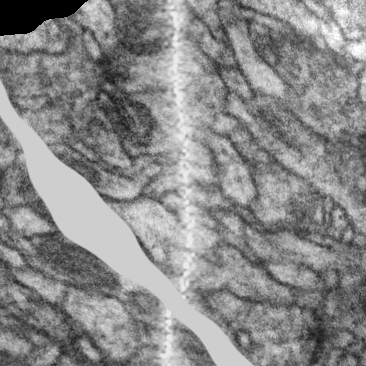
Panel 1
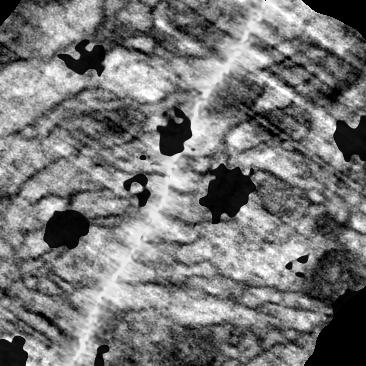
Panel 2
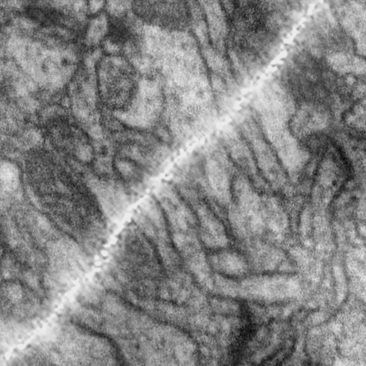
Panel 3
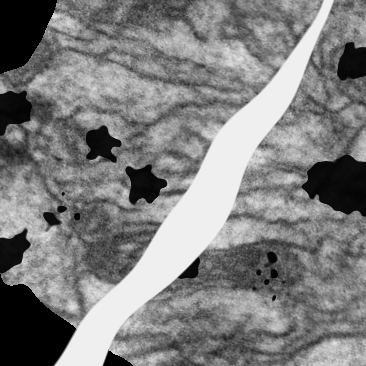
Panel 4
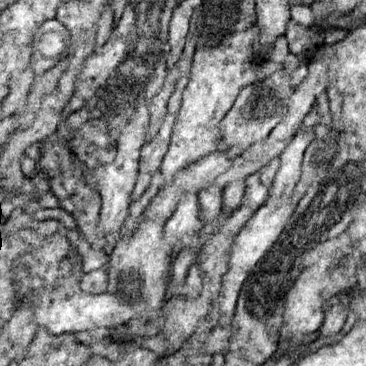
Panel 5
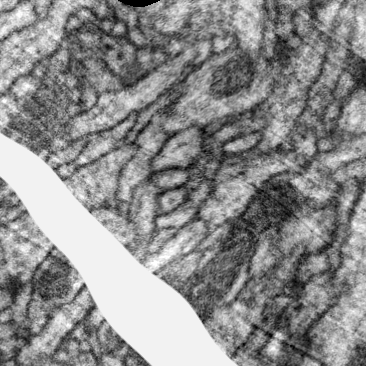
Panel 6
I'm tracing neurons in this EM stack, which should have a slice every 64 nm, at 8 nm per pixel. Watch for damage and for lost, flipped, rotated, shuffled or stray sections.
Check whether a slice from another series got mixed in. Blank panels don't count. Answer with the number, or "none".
none

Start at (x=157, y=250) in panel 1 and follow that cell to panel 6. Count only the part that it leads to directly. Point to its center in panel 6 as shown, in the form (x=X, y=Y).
(x=242, y=176)

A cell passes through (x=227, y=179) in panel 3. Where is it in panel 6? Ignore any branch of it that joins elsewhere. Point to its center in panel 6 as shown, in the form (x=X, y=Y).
(x=184, y=147)

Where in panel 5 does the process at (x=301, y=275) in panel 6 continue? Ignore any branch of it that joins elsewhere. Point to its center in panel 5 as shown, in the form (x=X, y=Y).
(x=335, y=316)

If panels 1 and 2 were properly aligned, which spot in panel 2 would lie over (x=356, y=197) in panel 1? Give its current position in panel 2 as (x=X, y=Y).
(x=50, y=311)

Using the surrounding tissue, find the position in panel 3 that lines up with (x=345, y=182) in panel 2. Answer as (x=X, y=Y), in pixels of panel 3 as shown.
(x=69, y=34)

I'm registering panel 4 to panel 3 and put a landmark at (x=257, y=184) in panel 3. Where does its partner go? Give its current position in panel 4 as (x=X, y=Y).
(x=236, y=101)

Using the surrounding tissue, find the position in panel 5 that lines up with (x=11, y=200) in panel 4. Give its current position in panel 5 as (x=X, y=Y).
(x=355, y=64)

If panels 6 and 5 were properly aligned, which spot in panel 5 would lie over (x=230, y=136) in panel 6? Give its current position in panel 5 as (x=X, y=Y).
(x=182, y=275)

